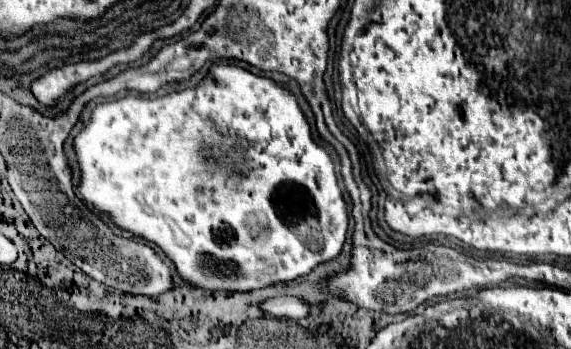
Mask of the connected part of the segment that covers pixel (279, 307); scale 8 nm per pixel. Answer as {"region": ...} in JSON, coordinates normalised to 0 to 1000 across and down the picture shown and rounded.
{"region":[[[478,851],[454,868],[454,885],[461,897],[471,897],[489,914],[513,914],[513,920],[538,908],[538,891],[541,891],[538,880],[541,874],[520,851]]]}

